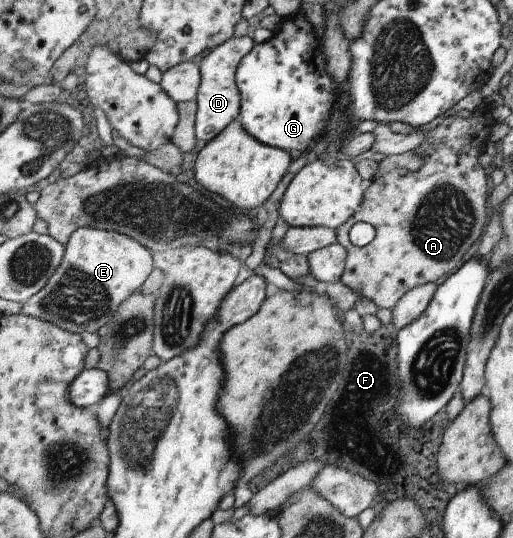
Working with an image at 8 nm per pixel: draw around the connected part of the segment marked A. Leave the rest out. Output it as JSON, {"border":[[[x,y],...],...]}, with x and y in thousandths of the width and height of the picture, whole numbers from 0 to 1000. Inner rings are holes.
{"border":[[[936,191],[934,197],[928,197],[928,201],[920,204],[918,216],[912,217],[916,219],[916,223],[912,223],[916,230],[912,230],[912,227],[889,230],[883,221],[875,221],[864,229],[854,242],[836,243],[830,253],[827,253],[827,260],[807,275],[811,286],[823,290],[823,309],[819,309],[819,312],[799,318],[788,312],[768,312],[760,316],[760,320],[752,320],[752,323],[745,325],[745,331],[731,331],[727,336],[712,340],[704,383],[690,392],[690,398],[678,405],[671,416],[665,416],[653,428],[653,450],[669,457],[674,470],[671,498],[661,513],[661,522],[667,524],[671,532],[678,532],[682,539],[694,543],[698,552],[710,550],[710,554],[717,554],[721,561],[729,561],[737,574],[754,572],[762,578],[772,569],[774,558],[797,539],[830,526],[850,524],[854,517],[877,509],[889,494],[897,494],[897,483],[901,483],[904,468],[908,468],[908,465],[924,454],[932,439],[936,439],[936,431],[940,431],[940,424],[943,424],[943,413],[947,413],[949,351],[945,325],[949,320],[943,316],[943,307],[930,301],[930,294],[936,288],[932,281],[942,270],[947,270],[953,260],[951,245],[955,245],[955,238],[961,234],[963,227],[969,225],[965,204],[967,203],[951,199],[945,191]],[[694,413],[713,413],[713,416],[721,416],[721,420],[729,424],[731,437],[727,446],[708,459],[694,459],[678,448],[676,431],[682,428],[686,416],[694,416]]]}

